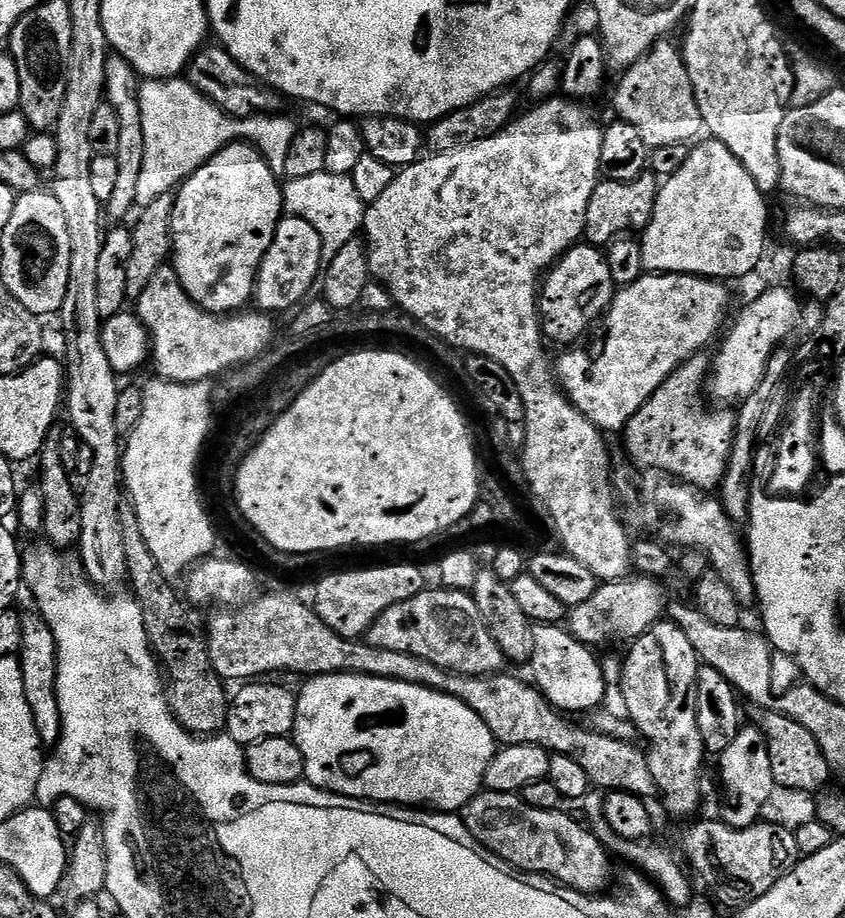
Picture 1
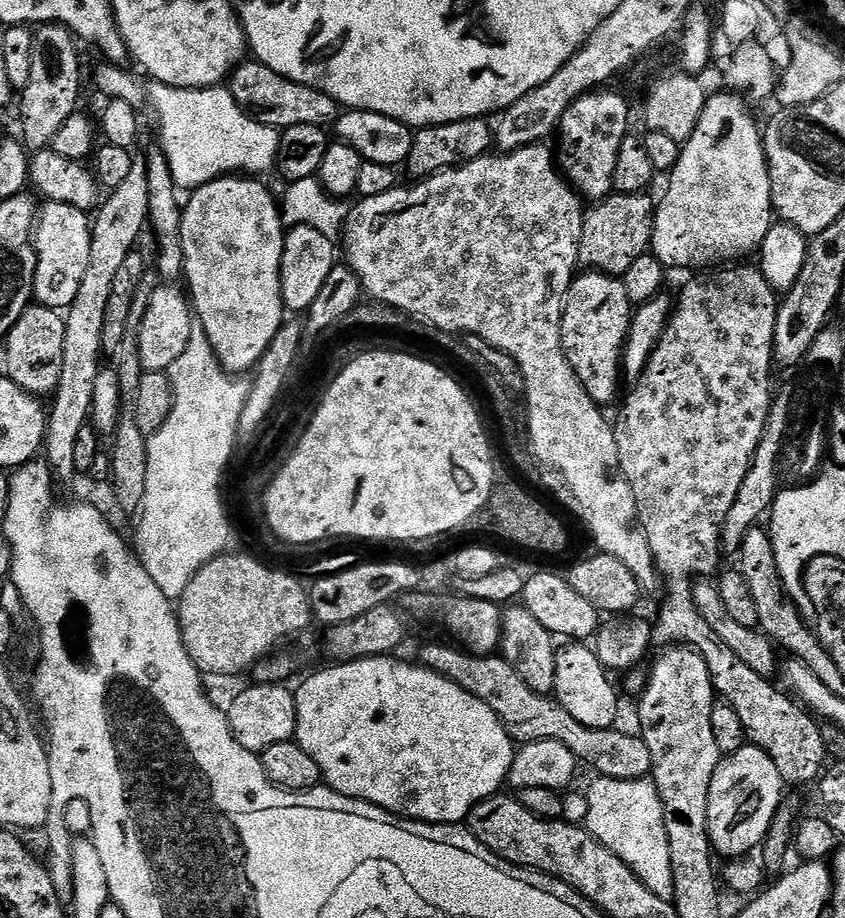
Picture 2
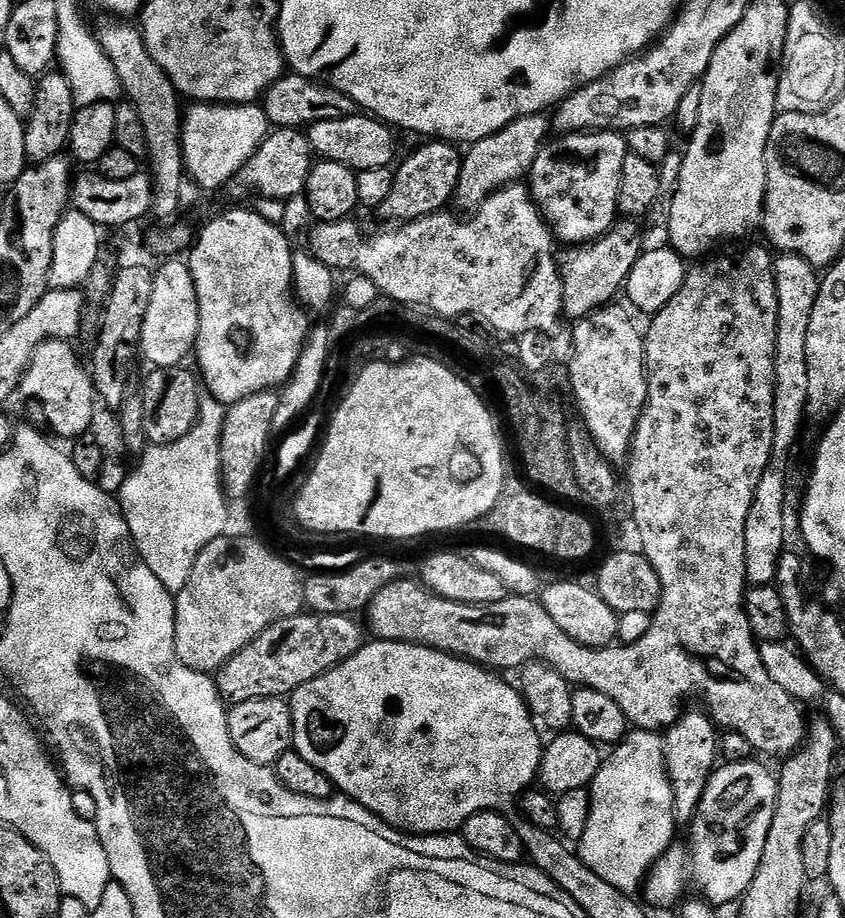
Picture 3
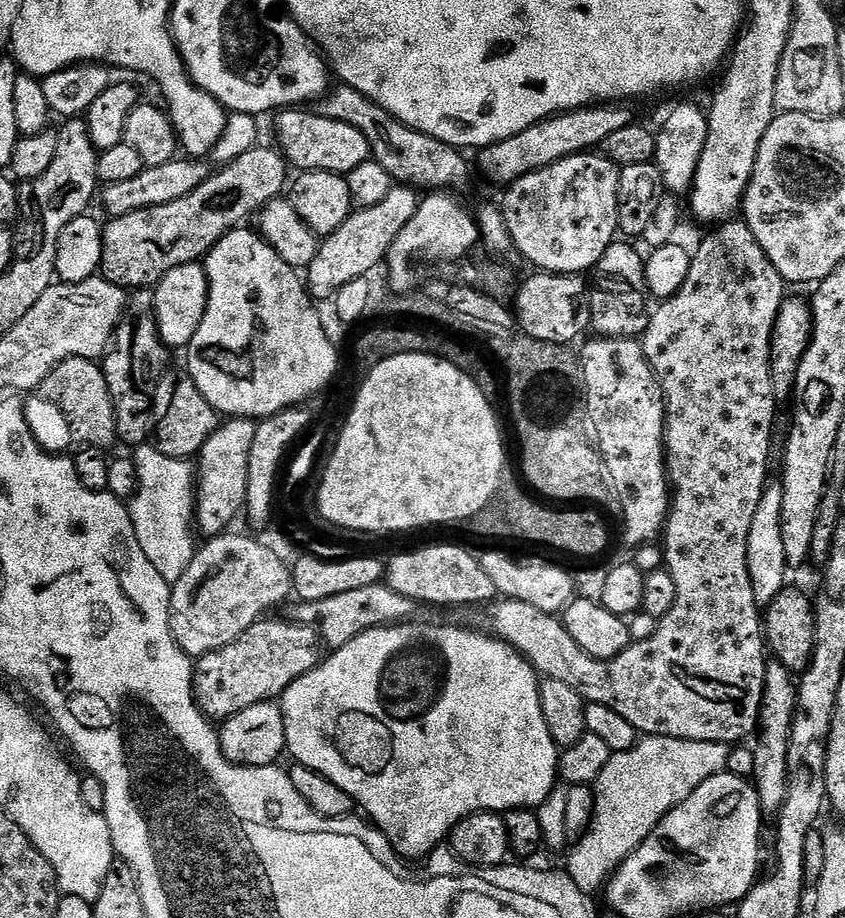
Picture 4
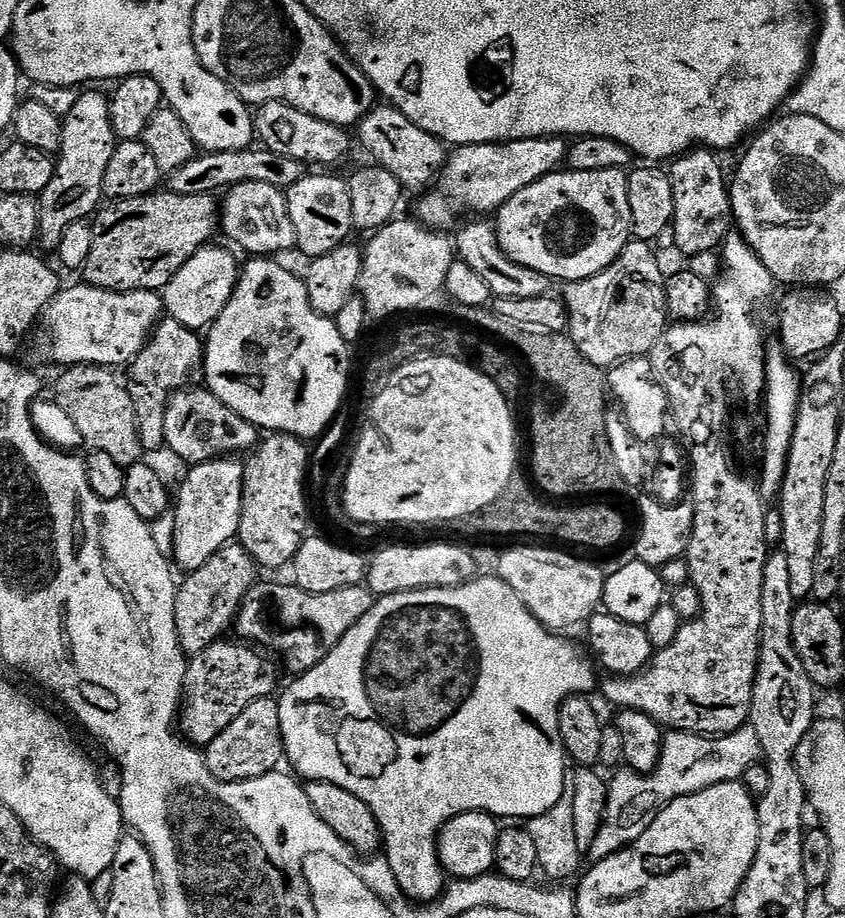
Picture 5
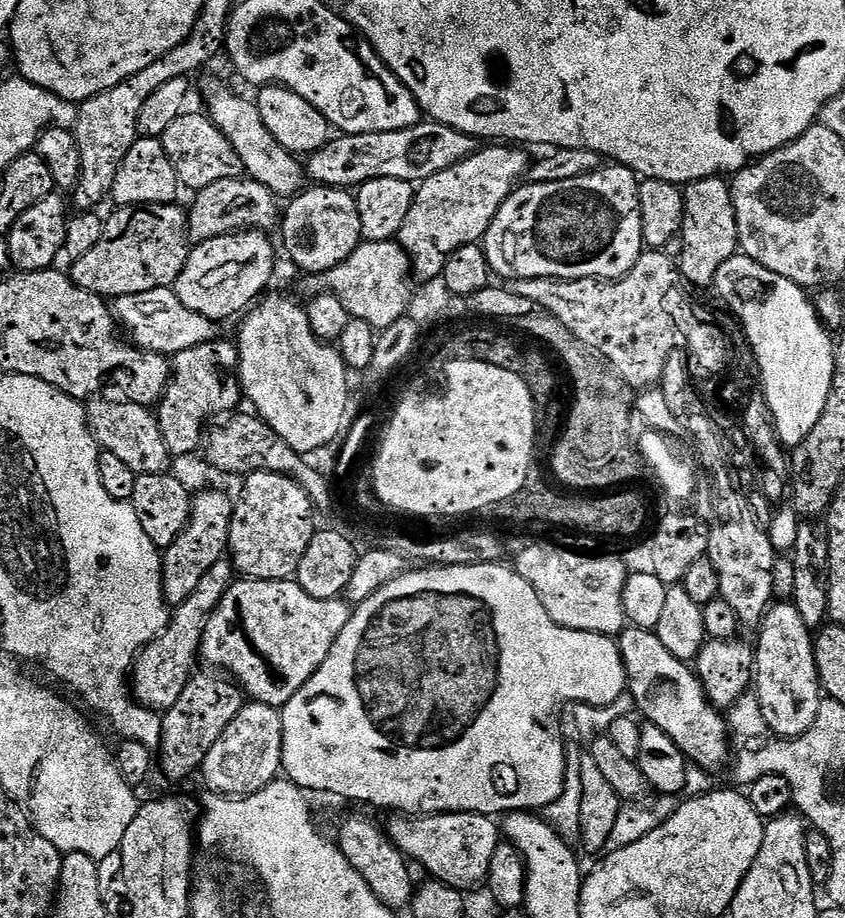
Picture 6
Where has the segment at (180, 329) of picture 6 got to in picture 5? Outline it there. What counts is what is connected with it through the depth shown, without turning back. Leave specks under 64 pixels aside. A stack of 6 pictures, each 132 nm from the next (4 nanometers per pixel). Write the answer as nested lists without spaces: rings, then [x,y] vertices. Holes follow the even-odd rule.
[[[87,282],[79,283],[61,290],[42,313],[42,328],[44,324],[44,336],[48,339],[48,352],[53,362],[61,366],[100,365],[109,370],[115,369],[115,364],[130,365],[162,319],[164,301],[161,293],[111,292]]]

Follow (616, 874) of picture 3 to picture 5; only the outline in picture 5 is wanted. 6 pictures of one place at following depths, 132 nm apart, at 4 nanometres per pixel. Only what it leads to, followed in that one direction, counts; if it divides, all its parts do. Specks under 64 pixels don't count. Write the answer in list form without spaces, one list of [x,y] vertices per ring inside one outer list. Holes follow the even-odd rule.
[[[745,726],[737,732],[729,732],[726,736],[702,736],[699,732],[664,732],[664,750],[660,755],[660,764],[651,774],[636,772],[633,768],[625,767],[617,771],[613,780],[607,781],[608,802],[604,811],[604,821],[598,830],[598,838],[594,838],[594,846],[586,853],[589,861],[605,860],[615,852],[621,852],[627,845],[638,839],[654,822],[659,809],[666,807],[683,796],[693,796],[696,792],[706,790],[710,786],[740,782],[744,779],[744,772],[752,764],[761,763],[762,745],[755,727]]]

